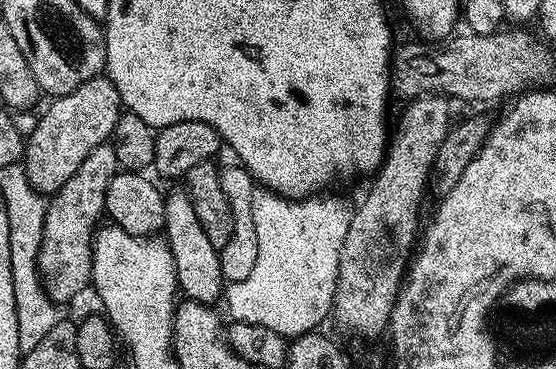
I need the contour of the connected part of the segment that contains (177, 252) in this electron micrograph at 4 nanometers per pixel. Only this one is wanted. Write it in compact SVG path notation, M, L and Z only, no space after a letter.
M179 189L166 196L165 205L165 242L175 262L175 282L178 290L187 294L192 303L215 305L224 298L225 280L221 273L219 248L209 241L205 229L201 229L201 221L197 221L197 212L193 209L193 201L186 190Z

